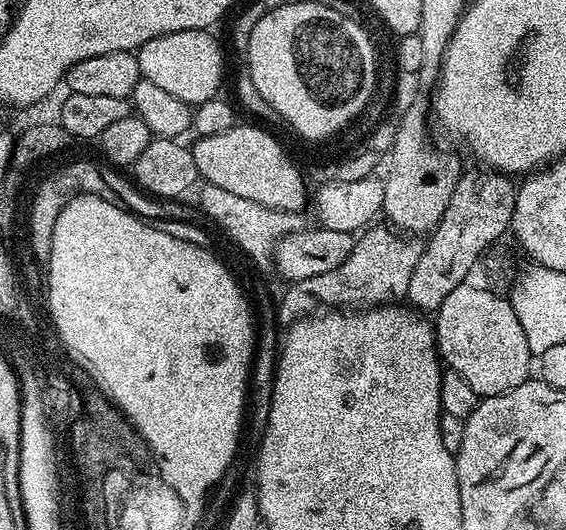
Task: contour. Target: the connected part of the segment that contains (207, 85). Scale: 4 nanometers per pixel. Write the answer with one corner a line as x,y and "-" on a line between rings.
207,29
182,31
145,41
137,52
140,76
166,89
172,97
192,105
216,98
220,94
219,82
223,79
223,51
211,34

